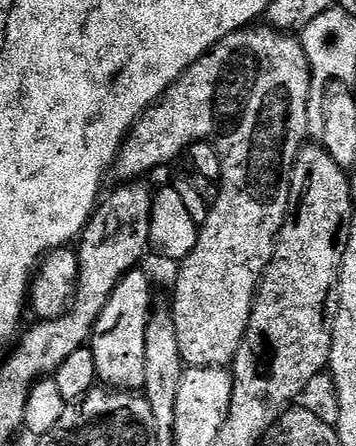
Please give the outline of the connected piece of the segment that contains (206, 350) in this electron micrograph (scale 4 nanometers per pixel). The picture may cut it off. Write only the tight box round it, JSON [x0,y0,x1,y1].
[110,25,313,367]

